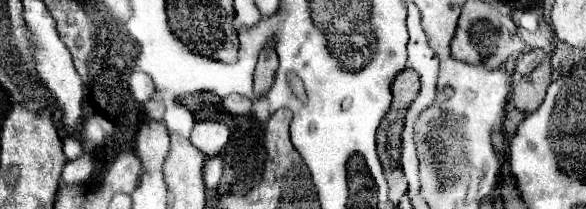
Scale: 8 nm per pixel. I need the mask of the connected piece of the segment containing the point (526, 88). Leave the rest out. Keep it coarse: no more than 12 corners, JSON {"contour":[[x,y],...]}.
{"contour":[[550,57],[514,79],[512,103],[532,113],[550,85]]}

